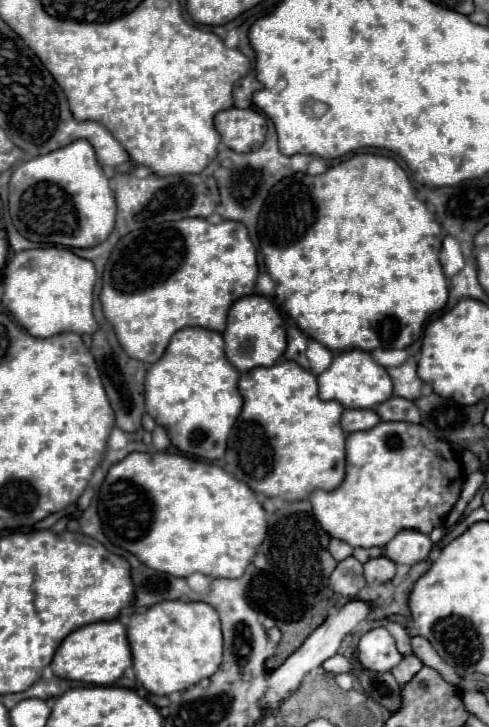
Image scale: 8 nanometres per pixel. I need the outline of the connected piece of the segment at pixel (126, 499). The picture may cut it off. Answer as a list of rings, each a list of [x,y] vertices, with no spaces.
[[[136,451],[114,463],[98,489],[98,515],[110,543],[134,553],[146,567],[174,577],[188,577],[192,573],[228,579],[242,577],[252,555],[266,537],[266,513],[248,485],[222,467],[176,453]]]

